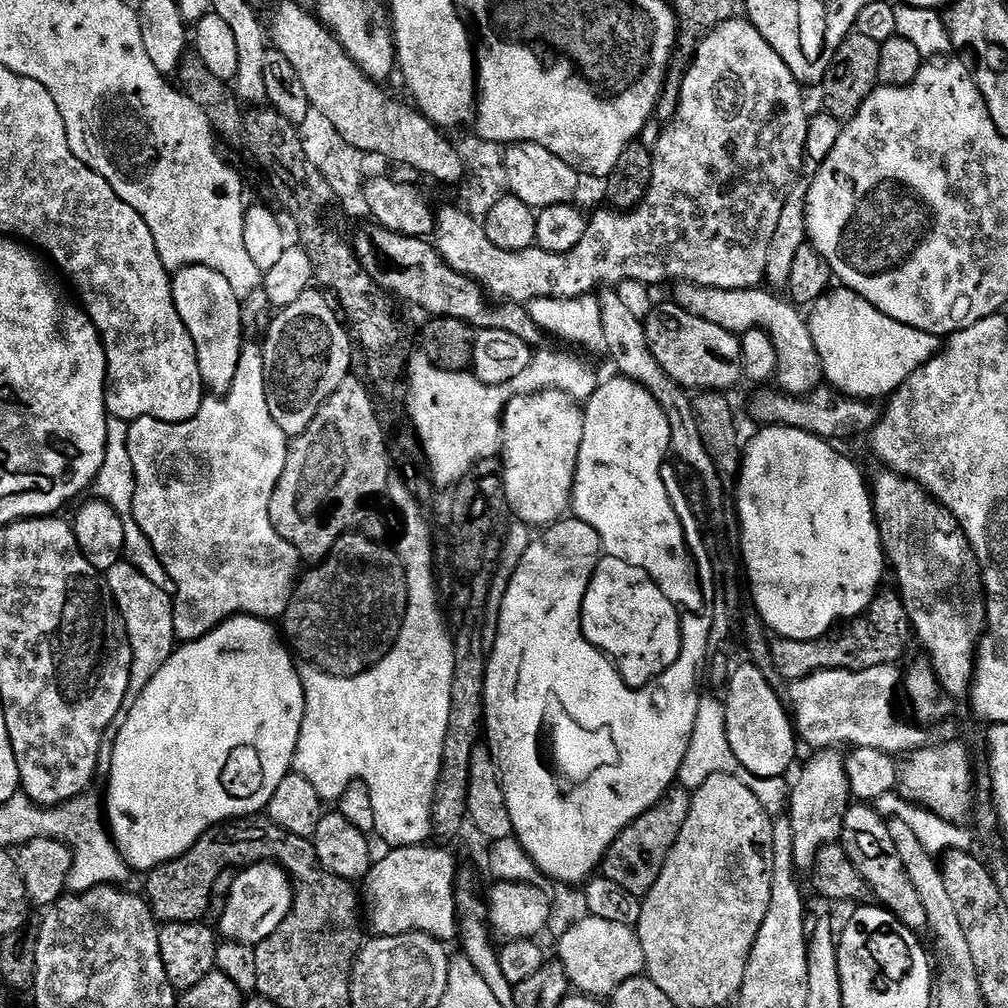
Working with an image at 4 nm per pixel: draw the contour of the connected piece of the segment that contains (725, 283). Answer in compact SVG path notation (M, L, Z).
M746 18L717 24L700 37L695 48L692 65L685 70L680 84L676 113L661 130L656 145L651 145L650 190L646 190L646 198L637 208L629 213L594 213L582 242L569 252L544 251L538 246L522 251L502 250L490 242L480 221L472 228L476 236L468 232L468 240L464 240L464 244L476 244L476 248L472 252L456 252L452 248L456 264L451 268L478 281L495 299L523 304L538 297L587 296L601 286L617 286L623 280L655 286L667 276L726 291L759 289L766 280L766 254L770 251L770 238L778 230L782 206L786 206L786 198L806 165L804 148L810 112L804 109L805 89L790 74L786 62L778 58L774 46Z

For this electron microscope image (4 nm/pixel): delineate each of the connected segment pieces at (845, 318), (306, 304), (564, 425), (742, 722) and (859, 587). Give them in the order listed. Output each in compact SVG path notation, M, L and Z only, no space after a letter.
M843 286L825 292L815 304L811 305L806 319L814 344L821 356L823 379L840 395L853 396L855 400L876 402L881 399L879 396L891 397L896 389L901 388L911 378L914 370L918 370L927 360L932 359L942 347L941 337L932 336L931 333L923 332L914 326L906 326L882 314L882 310L870 306L866 298Z
M323 291L303 292L290 302L290 306L279 309L275 315L262 339L264 389L274 422L282 426L289 438L295 438L307 430L310 422L314 422L320 407L349 376L352 348L348 345L349 333L333 301Z
M545 388L543 392L516 394L504 405L502 431L502 479L504 500L512 507L517 521L529 526L551 526L557 520L565 519L572 502L572 487L578 466L578 450L582 446L584 433L583 407L570 394L562 390Z
M745 662L731 671L724 701L727 736L739 762L756 778L785 777L800 747L798 732L781 695L772 689L754 663Z
M764 426L761 427L759 431L760 433L758 433L757 436L749 442L749 444L746 444L746 447L743 449L738 483L734 488L734 492L736 492L736 512L738 515L740 515L736 515L739 523L738 542L740 542L741 550L744 551L744 564L742 560L742 568L745 573L748 571L748 580L750 583L752 583L752 600L754 603L756 603L756 606L754 606L755 611L759 613L761 619L764 620L764 625L768 630L771 630L773 633L776 631L775 635L777 637L785 636L786 638L794 638L795 640L818 640L827 637L829 633L833 631L831 628L834 627L839 620L848 620L851 618L851 616L856 616L859 614L859 612L866 611L868 608L868 603L870 603L872 599L874 599L873 601L877 599L876 587L879 586L880 579L882 579L884 576L884 568L886 572L886 557L884 555L884 547L882 547L880 544L880 524L878 523L878 513L872 509L872 493L869 485L866 483L866 480L864 484L864 476L862 473L860 473L859 466L856 465L850 457L843 456L838 449L832 448L836 446L833 446L831 443L829 443L829 441L822 439L821 436L815 436L806 430L798 430L797 428Z

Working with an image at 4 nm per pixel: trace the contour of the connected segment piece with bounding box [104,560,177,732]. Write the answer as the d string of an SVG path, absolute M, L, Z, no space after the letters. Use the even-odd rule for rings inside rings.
M121 560L105 569L104 581L124 632L128 635L127 644L116 650L114 659L117 669L128 669L130 672L130 677L126 681L126 695L114 716L114 721L111 722L110 730L115 732L126 723L139 694L148 685L153 674L172 656L177 639L173 622L174 602L169 586L156 586L128 560Z

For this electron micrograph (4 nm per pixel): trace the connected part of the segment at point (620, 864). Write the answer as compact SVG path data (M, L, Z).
M679 786L669 788L655 806L643 812L630 826L626 826L626 830L622 830L620 837L604 856L602 876L636 897L647 896L649 890L658 882L670 850L678 842L682 826L686 826L691 805L692 792L689 789Z

